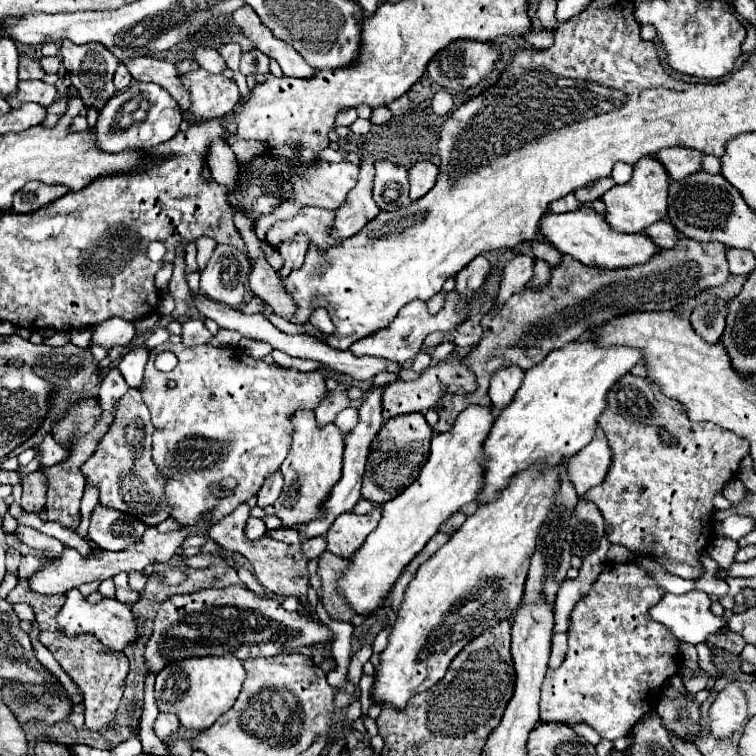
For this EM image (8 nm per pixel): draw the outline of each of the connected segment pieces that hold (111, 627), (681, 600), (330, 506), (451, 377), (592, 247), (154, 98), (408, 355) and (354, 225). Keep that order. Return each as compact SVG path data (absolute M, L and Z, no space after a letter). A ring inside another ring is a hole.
M70 590L70 592L66 592L66 602L60 608L56 620L58 620L58 628L66 636L76 638L80 634L94 634L110 650L120 650L122 652L126 644L136 640L136 626L134 626L132 612L126 604L118 602L116 598L102 598L98 604L90 604L86 600L86 596L82 596L80 590Z
M698 590L680 596L664 594L648 614L652 620L664 624L680 642L698 644L720 628L726 628L726 618L718 618L710 612L711 603L710 596Z
M372 388L368 392L368 396L364 398L364 404L362 408L358 410L360 412L360 420L358 424L354 426L354 430L350 434L346 434L346 448L344 448L344 466L342 466L342 476L340 480L336 482L336 486L330 490L330 496L328 500L322 502L322 514L320 518L314 518L310 520L308 524L298 524L298 532L306 538L314 538L314 536L326 536L326 532L330 530L330 524L336 520L336 516L344 514L344 512L352 512L356 502L360 500L360 486L362 486L362 474L364 474L364 466L366 466L366 460L368 460L368 454L370 454L370 446L372 446L372 440L376 438L378 430L382 428L382 422L380 420L380 388Z
M448 360L448 362L438 362L434 366L430 366L418 380L412 382L392 382L384 388L382 392L382 418L390 420L402 414L410 414L410 412L426 412L428 408L434 406L434 402L446 394L446 392L454 392L454 394L464 394L464 392L472 392L476 388L476 378L468 368L462 368L462 364L458 360Z
M586 206L574 212L564 212L564 214L544 214L540 222L540 232L554 248L558 248L558 252L570 254L576 260L584 262L586 266L598 266L598 268L610 268L610 270L646 264L650 258L662 252L662 248L654 244L652 238L648 238L646 234L618 232L606 222L602 214Z
M136 82L128 90L120 90L108 100L108 104L102 108L98 116L96 126L90 128L90 134L96 138L96 146L102 152L116 154L124 152L126 148L150 150L176 136L176 132L180 130L180 122L180 106L176 104L176 100L172 100L168 92L164 92L164 88L156 84Z
M452 290L452 292L446 294L444 306L442 306L442 310L440 310L438 314L430 314L428 302L408 302L408 304L396 314L396 318L390 322L388 328L382 328L380 332L374 332L372 336L366 336L366 338L362 338L362 340L356 340L356 342L350 346L350 350L352 350L356 356L368 354L368 356L380 356L380 358L398 360L400 364L406 364L408 360L412 360L412 358L420 352L422 342L424 342L424 338L426 338L430 332L436 332L436 330L454 330L454 328L458 328L458 326L466 320L466 316L470 314L470 310L482 302L484 294L486 294L484 290L474 292L472 298L468 298L468 302L464 304L464 308L460 310L458 306L460 306L462 298L460 298L460 294L458 294L456 290Z
M364 158L360 164L360 176L356 188L348 194L346 204L336 210L336 224L330 230L332 236L350 238L382 212L372 196L374 174L376 174L374 164L368 158Z

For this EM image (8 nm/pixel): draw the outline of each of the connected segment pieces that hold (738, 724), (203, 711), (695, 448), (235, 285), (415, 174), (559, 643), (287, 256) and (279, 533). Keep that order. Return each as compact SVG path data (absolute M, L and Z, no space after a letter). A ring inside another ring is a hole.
M734 678L728 680L726 688L718 692L714 704L710 706L708 716L710 734L714 738L728 738L744 726L744 720L748 716L748 702L740 682Z
M206 656L206 658L188 658L176 664L170 664L156 676L156 704L164 714L176 714L184 728L202 732L210 728L218 716L232 708L234 700L244 682L242 662L228 656Z
M632 374L618 380L616 388L608 392L608 408L600 416L598 426L606 432L608 444L614 452L614 462L608 480L600 484L600 488L592 488L586 500L592 500L600 508L606 528L612 528L608 532L610 544L620 544L634 554L656 554L670 562L682 562L704 570L702 554L714 540L712 498L730 478L736 476L742 458L748 456L748 440L720 428L718 424L692 422L686 408L678 400L668 398L654 380ZM646 536L652 536L654 544L644 544Z
M218 244L208 266L200 272L200 290L214 302L240 308L248 274L248 258L228 244Z
M418 162L408 170L408 180L410 180L410 198L418 200L424 196L436 182L438 168L430 162Z
M556 632L552 636L552 654L550 654L550 666L560 666L568 648L568 636L564 632Z
M296 236L296 238L292 238L292 240L288 240L280 246L280 254L284 258L284 266L278 272L280 278L286 278L292 270L302 268L306 248L308 248L308 238L306 236Z
M270 530L270 536L284 542L284 544L298 544L300 542L300 534L296 530Z

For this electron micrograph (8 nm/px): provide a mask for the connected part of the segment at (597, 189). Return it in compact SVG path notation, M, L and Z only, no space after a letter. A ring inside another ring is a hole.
M600 178L600 180L592 182L590 186L582 186L582 188L574 190L574 196L576 196L582 204L586 204L586 202L594 202L594 200L602 198L604 192L608 192L612 186L616 186L616 182L614 182L612 178Z

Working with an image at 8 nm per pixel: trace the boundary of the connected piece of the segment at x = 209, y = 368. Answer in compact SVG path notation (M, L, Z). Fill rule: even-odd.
M164 342L162 346L150 352L150 360L144 372L144 402L152 414L154 434L152 434L152 458L158 466L158 472L164 476L164 494L170 504L170 516L182 526L194 526L208 518L208 526L220 522L238 504L256 496L268 476L280 470L280 464L288 456L290 444L290 422L288 416L296 408L316 408L326 396L324 374L316 372L298 372L292 368L276 368L268 366L264 360L254 360L246 352L240 354L232 348L216 348L216 346L184 346ZM170 350L178 356L178 364L172 372L160 372L154 366L154 358ZM168 380L174 380L176 386L170 388ZM224 478L234 478L236 488L222 488Z

